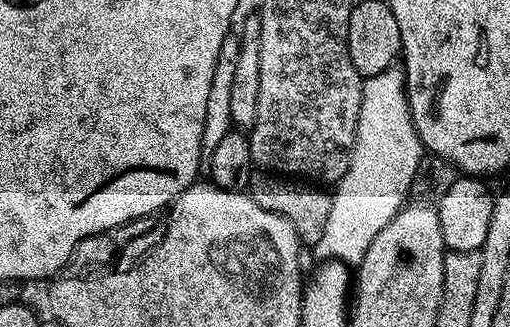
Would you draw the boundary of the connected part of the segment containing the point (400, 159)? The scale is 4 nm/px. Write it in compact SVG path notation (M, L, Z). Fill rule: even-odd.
M394 66L383 70L383 74L375 74L368 77L361 85L361 105L359 106L359 122L355 130L355 142L353 143L353 153L349 159L349 169L347 174L343 174L343 178L337 181L332 189L331 195L331 215L327 218L327 227L323 230L323 238L319 238L317 244L312 245L311 252L318 257L318 261L338 260L341 264L356 266L363 262L363 254L367 254L367 246L371 246L371 242L375 242L375 234L379 234L379 230L383 230L383 226L387 226L387 222L391 222L391 218L395 218L395 214L406 207L407 201L410 199L411 193L414 191L414 180L419 171L419 162L423 155L423 145L419 134L413 125L411 118L411 110L409 109L409 99L405 93L405 69L401 66Z

